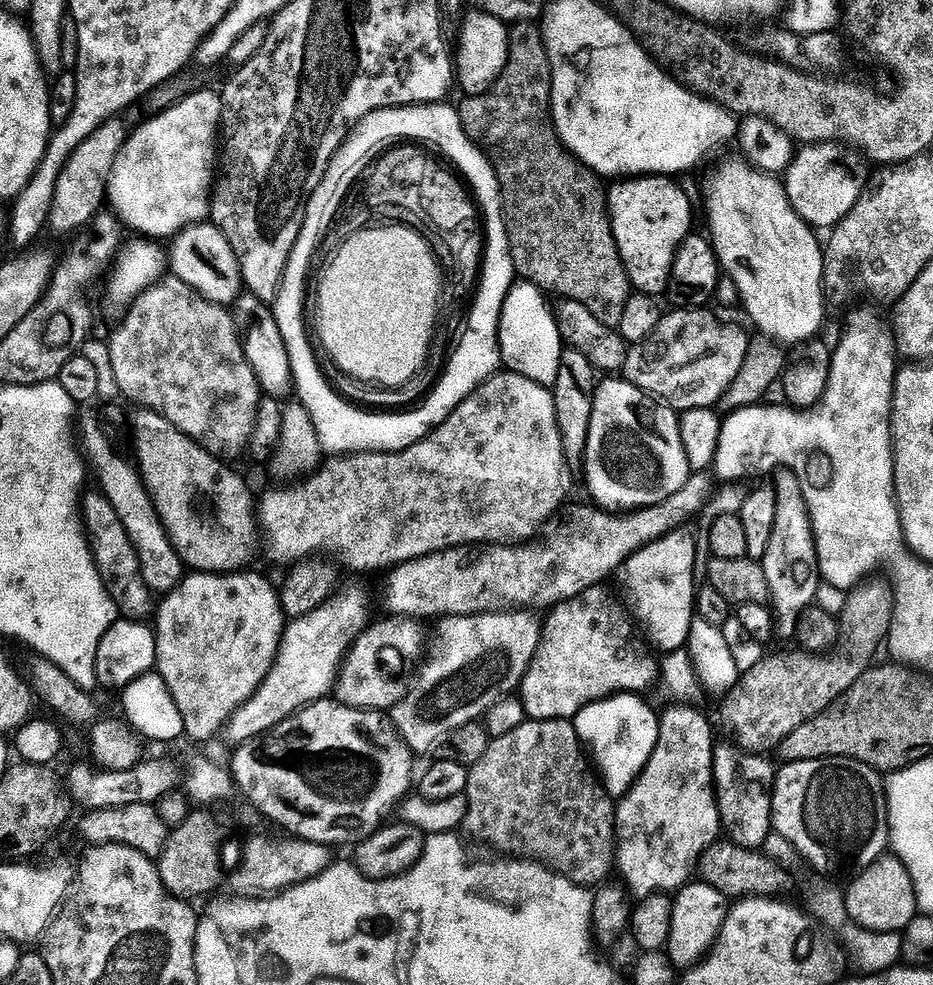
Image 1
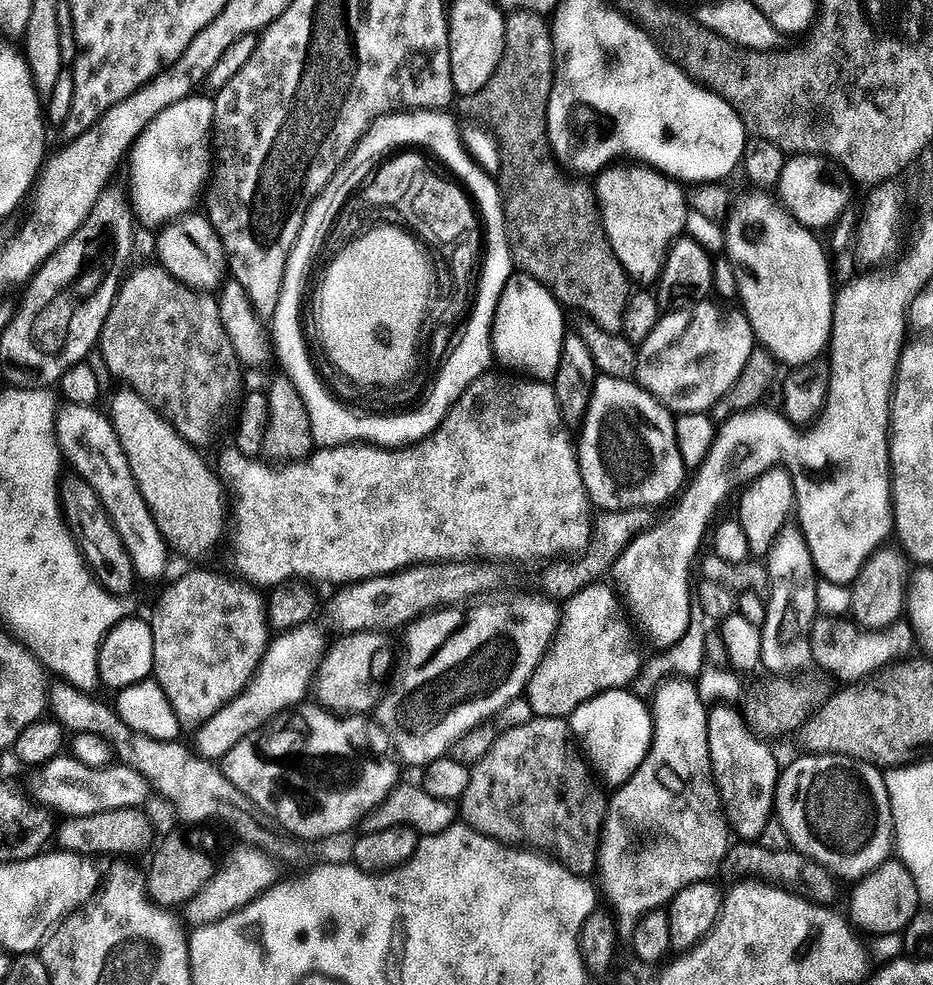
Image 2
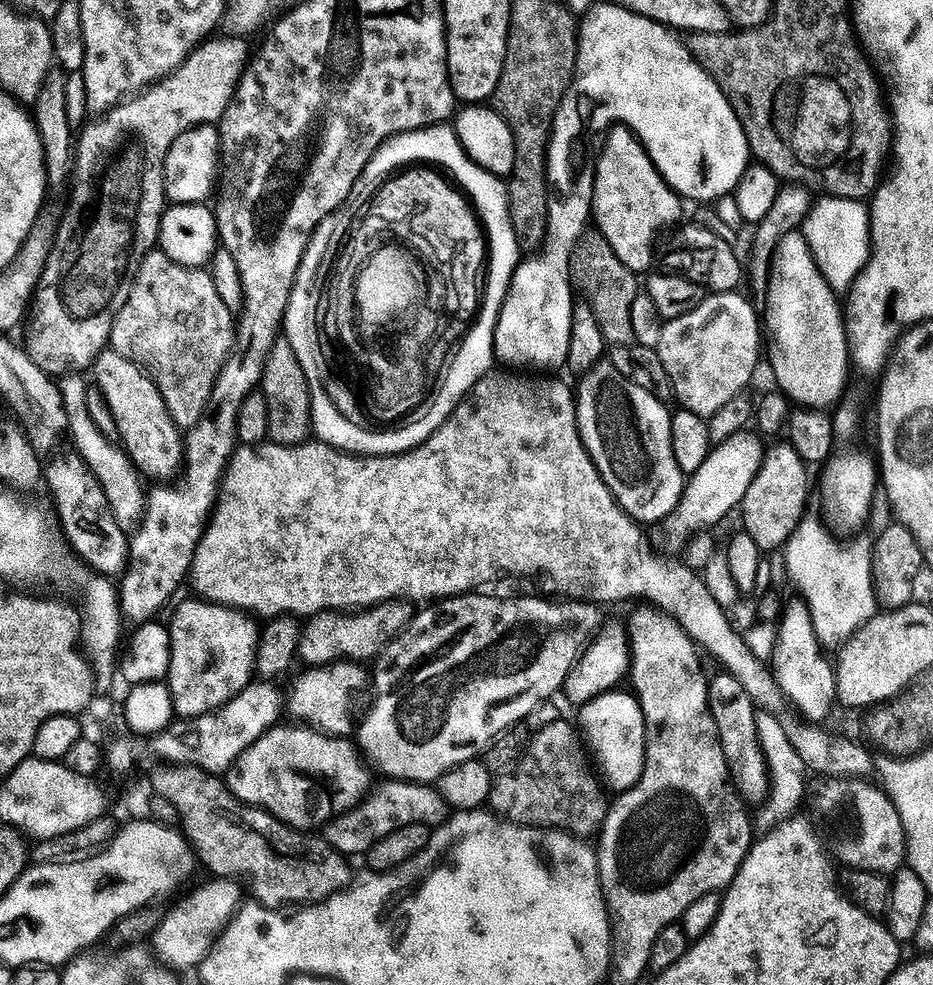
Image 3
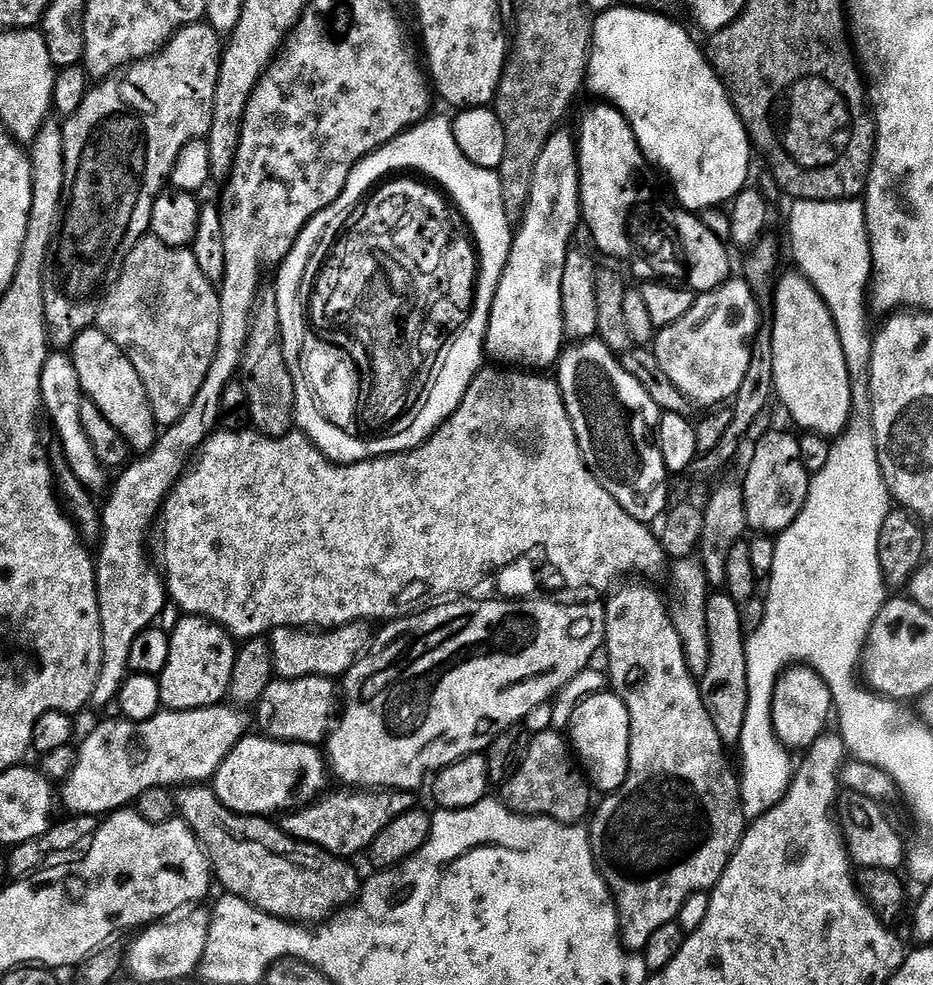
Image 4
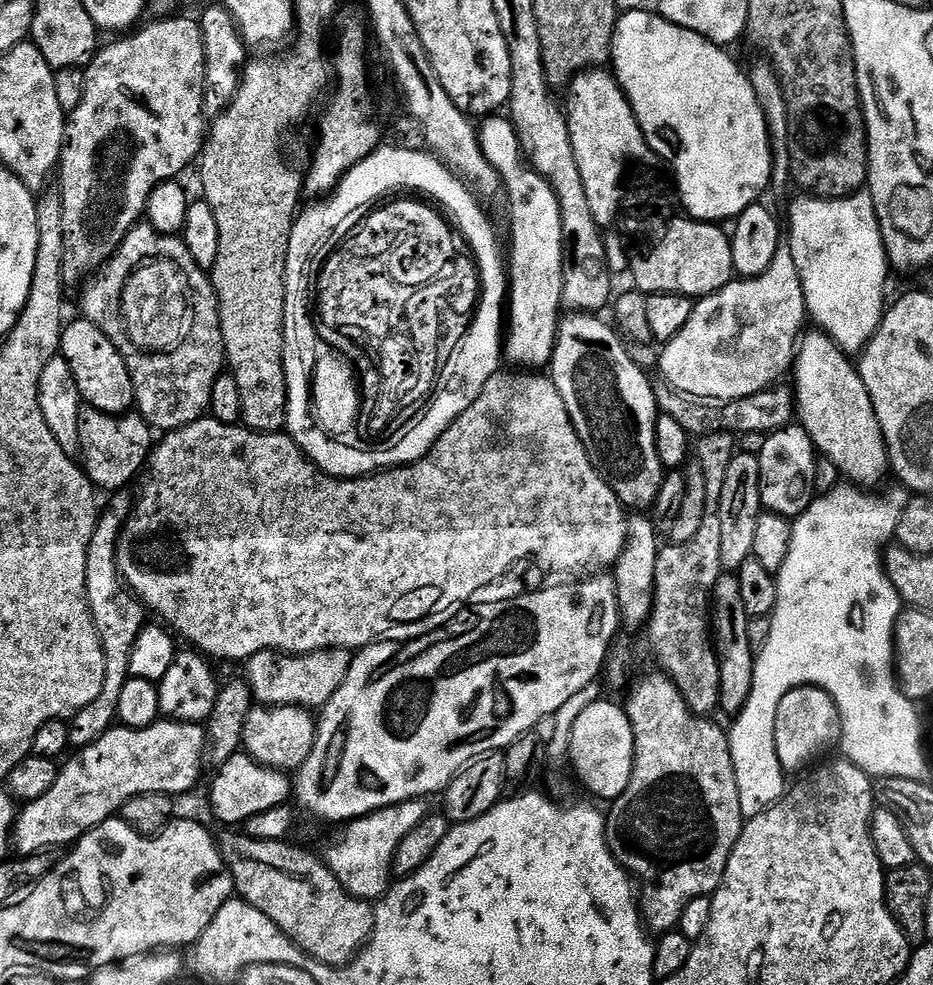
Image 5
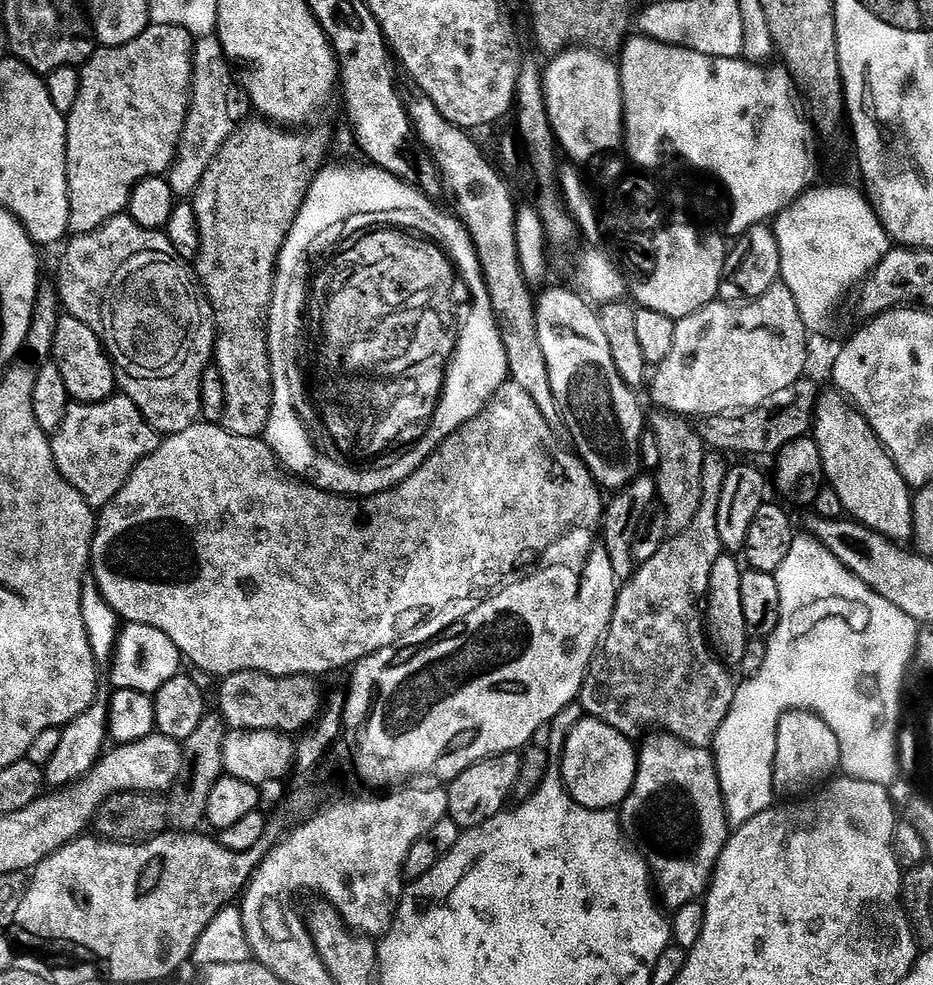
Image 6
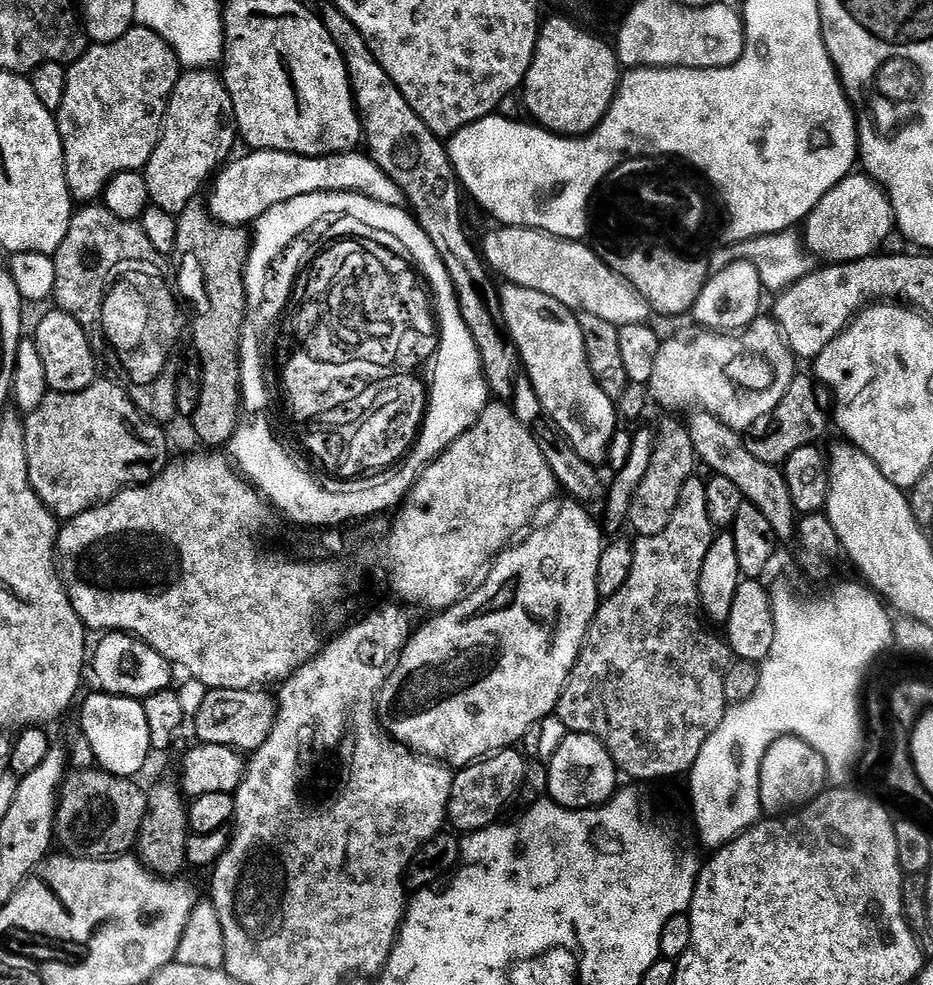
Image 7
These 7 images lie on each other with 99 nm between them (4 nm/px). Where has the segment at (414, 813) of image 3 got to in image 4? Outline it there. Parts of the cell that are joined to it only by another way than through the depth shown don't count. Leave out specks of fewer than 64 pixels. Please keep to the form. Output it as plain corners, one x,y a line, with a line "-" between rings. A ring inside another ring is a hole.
356,790
347,796
344,792
325,795
306,808
295,809
283,817
282,827
286,835
307,844
318,846
331,856
353,858
367,853
368,847
390,826
396,818
402,818
417,807
416,800
408,790

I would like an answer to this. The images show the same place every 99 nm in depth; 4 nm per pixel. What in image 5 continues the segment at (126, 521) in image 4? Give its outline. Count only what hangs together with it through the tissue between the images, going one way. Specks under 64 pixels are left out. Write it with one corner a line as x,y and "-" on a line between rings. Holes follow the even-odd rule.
121,490
111,497
112,508
108,508
99,513
96,521
96,529
94,530
94,538
90,538
90,550
88,551
88,561
86,562
86,586
88,587
88,605
92,611
92,617
96,623
96,629
100,635
102,642
102,650
106,658
106,678
104,679
104,688
102,694
98,694
98,698
94,698
94,702
90,702
90,706
86,706
74,717
74,727
68,733
68,742
73,749
83,750
89,744
95,742
96,739
107,732
109,728
117,723
118,717
118,698
122,698
121,687
126,686
126,682
130,678
130,654
134,654
134,642
138,638
138,634
146,626
146,609
139,599
122,583
120,569
116,566
116,545
120,543
120,534
124,530
124,524
128,521
129,513
134,507
134,500
128,497
127,491

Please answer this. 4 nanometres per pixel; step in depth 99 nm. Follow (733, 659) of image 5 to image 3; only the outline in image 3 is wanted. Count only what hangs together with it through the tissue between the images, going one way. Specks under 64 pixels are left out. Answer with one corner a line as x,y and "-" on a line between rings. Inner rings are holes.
727,674
711,677
708,685
708,710
714,725
714,735
720,752
728,763
730,783
745,805
760,806
767,801
770,791
768,762
760,745
756,718
758,709
746,694
742,682

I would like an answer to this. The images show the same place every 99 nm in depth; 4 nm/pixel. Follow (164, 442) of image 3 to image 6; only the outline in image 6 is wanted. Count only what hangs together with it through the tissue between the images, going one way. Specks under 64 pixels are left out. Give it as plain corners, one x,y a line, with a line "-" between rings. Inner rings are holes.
71,318
61,319
56,326
54,342
52,343
51,359
62,376
69,397
77,404
101,404
110,399
118,388
118,373
104,345
82,322

